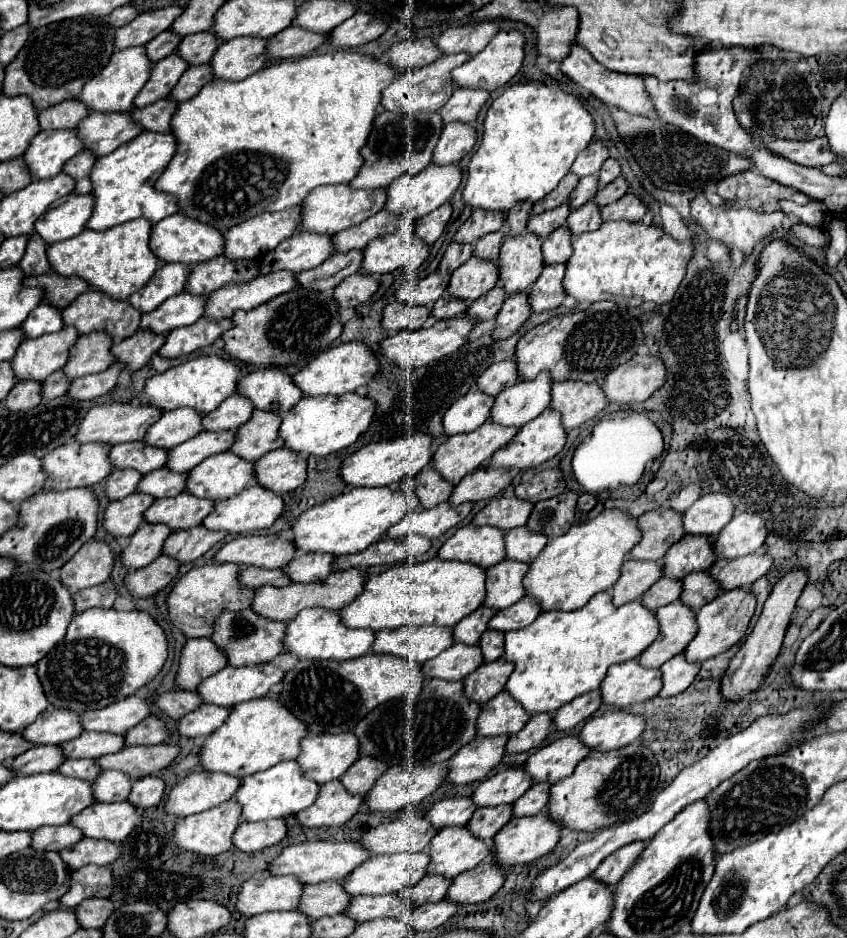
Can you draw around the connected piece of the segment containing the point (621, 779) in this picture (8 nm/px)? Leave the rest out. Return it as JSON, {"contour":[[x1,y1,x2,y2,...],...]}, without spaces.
{"contour":[[629,744,615,752,591,752,583,758,575,772,553,784,547,802,547,814,561,828,573,832,597,832,635,818,647,808,659,782,659,766,651,750]]}

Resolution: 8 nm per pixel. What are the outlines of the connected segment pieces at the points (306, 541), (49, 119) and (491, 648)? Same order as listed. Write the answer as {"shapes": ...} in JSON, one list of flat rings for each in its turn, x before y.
{"shapes":[[[395,486,383,488,355,488,331,498,315,508,305,510,291,526,293,546,301,552,321,552,333,556,345,556,365,550,369,544,383,538,383,534,397,524,407,512,417,508,417,498,403,496]],[[65,100,37,114,41,130,75,130,89,112,77,100]],[[487,630,479,640,479,648,483,654,483,662,493,662,503,656,503,632]]]}

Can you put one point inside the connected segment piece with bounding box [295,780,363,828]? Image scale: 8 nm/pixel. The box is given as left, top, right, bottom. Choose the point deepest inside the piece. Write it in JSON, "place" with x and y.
{"place":[334,806]}

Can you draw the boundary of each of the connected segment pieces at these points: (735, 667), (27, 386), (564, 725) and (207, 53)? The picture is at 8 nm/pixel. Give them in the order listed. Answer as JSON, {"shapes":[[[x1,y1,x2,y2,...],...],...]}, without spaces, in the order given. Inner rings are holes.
{"shapes":[[[793,570,775,584,771,596,767,598,767,602,763,606,763,612,761,612,753,632,747,636,745,646,741,646,741,650,737,652,737,656,731,660,731,664,727,668,727,676,723,678,723,694,727,696,727,700,739,700,743,694,749,694,749,692,759,688,761,680,767,674,767,668,773,664,775,656,779,654,787,624,791,620,791,612,795,610,795,602,801,596,801,590,803,590,805,582,807,582,805,572,803,570]],[[25,380,25,382,17,382,13,386,13,390,7,394,3,404,9,412,27,412,27,410,35,408,39,402,41,402,39,382]],[[587,692,587,696,579,696,579,700,571,700,571,704,559,708,559,712,555,712,553,716,553,726,559,732,565,730,573,730,579,722,583,722,585,718,589,718,591,714,595,714,601,706,601,696,599,692]],[[201,32,201,34,191,34,191,36,185,36,175,54,179,58,183,58,189,66,199,66,199,64,207,64,217,48,217,38,211,34,211,32]]]}

